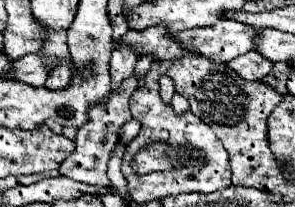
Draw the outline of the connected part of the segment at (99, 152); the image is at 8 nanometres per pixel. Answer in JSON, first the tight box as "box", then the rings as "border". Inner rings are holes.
{"box":[60,56,154,188],"border":[[[140,56],[140,60],[136,62],[136,70],[134,74],[127,80],[124,80],[118,92],[112,92],[110,94],[110,100],[106,106],[94,106],[90,108],[90,122],[82,126],[82,130],[78,130],[76,134],[76,150],[70,158],[66,158],[62,164],[60,164],[60,172],[72,180],[78,180],[78,182],[84,182],[84,184],[92,184],[92,186],[100,186],[100,188],[108,188],[110,186],[110,180],[106,176],[106,168],[108,168],[108,162],[110,162],[110,154],[112,150],[116,148],[118,140],[120,140],[120,128],[132,120],[132,114],[129,109],[129,100],[137,90],[138,76],[144,76],[148,70],[150,70],[150,62],[154,58],[150,56]]]}

